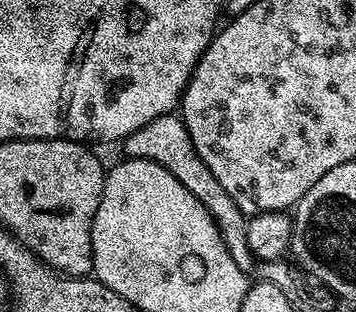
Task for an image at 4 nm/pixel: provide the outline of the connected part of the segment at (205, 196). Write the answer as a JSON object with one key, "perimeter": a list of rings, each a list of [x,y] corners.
{"perimeter":[[[181,114],[161,115],[156,117],[156,121],[148,121],[144,129],[136,129],[136,133],[132,133],[124,140],[124,147],[126,147],[125,154],[129,158],[147,159],[156,161],[156,165],[164,165],[164,169],[168,169],[168,173],[172,173],[172,177],[176,177],[176,181],[180,181],[180,185],[184,185],[188,193],[192,193],[192,197],[196,197],[196,201],[200,201],[200,205],[208,209],[208,213],[220,229],[228,253],[232,253],[232,261],[236,261],[236,265],[240,265],[242,271],[253,272],[256,260],[248,249],[248,229],[246,228],[248,217],[238,208],[236,201],[228,197],[224,185],[216,181],[212,169],[204,165],[200,153],[196,153],[196,145],[192,145],[192,137],[188,137],[188,129],[184,125]]]}

